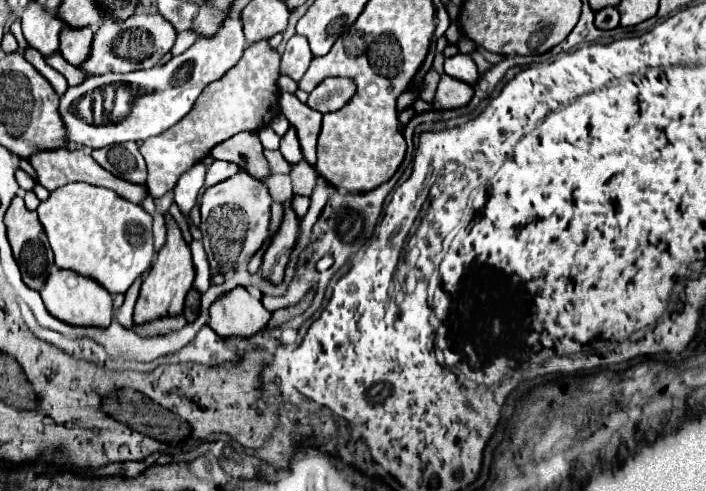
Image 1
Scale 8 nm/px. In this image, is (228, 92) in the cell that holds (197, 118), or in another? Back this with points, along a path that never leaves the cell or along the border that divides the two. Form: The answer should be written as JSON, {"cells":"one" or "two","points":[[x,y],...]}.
{"cells":"one","points":[[209,102]]}

